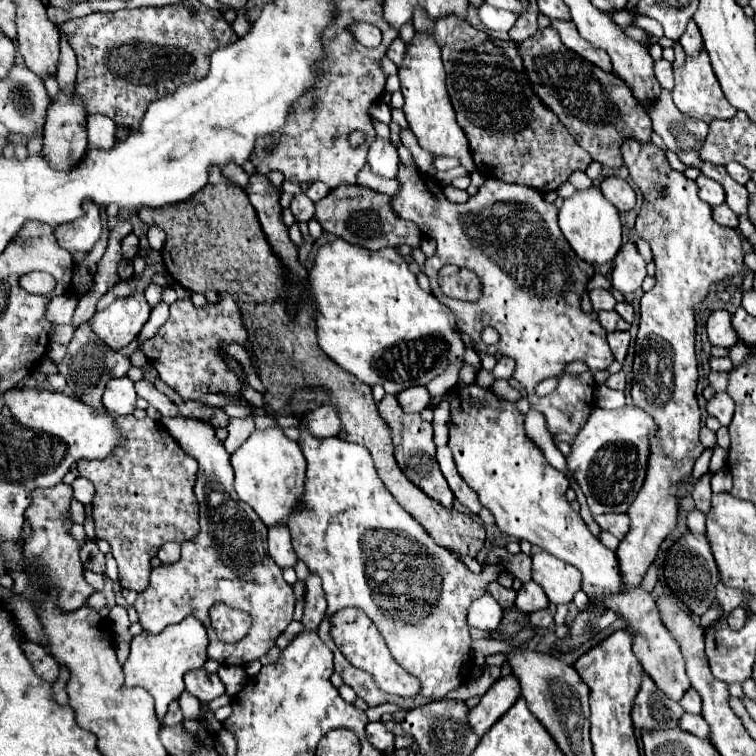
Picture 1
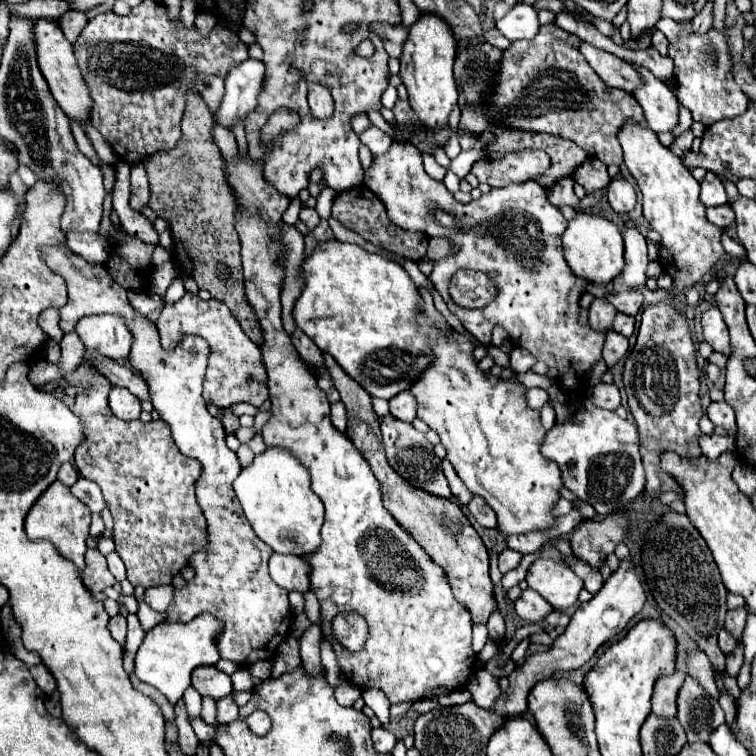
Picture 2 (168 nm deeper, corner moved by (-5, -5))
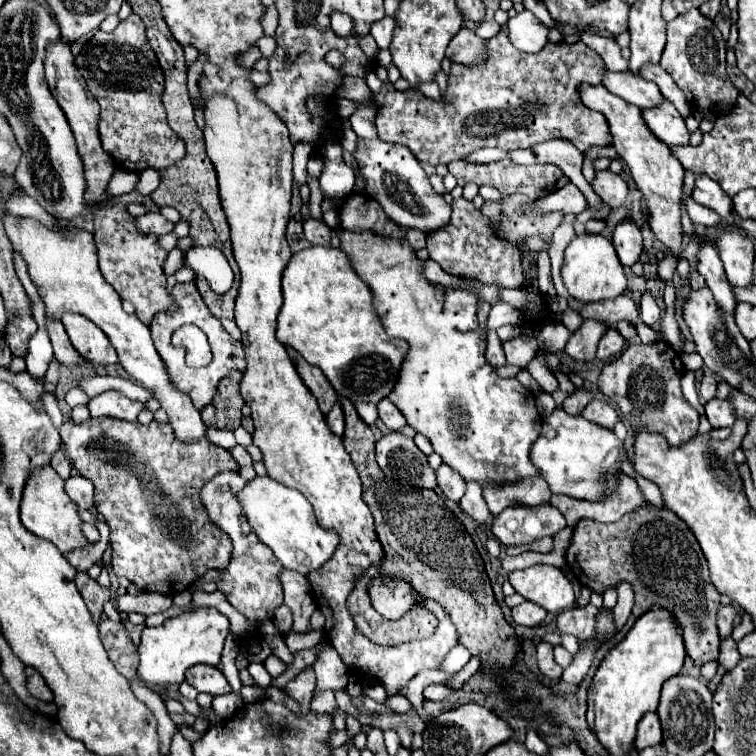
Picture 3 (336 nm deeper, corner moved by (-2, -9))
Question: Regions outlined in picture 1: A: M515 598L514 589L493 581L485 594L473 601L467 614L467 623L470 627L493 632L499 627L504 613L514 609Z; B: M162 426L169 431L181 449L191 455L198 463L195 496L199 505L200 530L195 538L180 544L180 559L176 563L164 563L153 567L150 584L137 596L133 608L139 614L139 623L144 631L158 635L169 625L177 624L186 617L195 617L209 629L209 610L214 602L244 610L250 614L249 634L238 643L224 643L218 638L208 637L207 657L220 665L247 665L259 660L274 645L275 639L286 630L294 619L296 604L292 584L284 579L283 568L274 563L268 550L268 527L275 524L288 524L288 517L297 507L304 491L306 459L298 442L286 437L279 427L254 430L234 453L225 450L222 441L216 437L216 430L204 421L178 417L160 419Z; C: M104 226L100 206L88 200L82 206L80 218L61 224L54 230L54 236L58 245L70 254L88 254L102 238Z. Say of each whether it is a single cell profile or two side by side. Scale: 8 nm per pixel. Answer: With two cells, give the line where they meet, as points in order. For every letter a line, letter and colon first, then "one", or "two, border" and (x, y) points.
A: two, border (487, 590), (495, 600), (505, 611)
B: two, border (230, 454), (229, 462), (233, 469), (233, 488), (236, 494), (255, 511), (267, 527)
C: one

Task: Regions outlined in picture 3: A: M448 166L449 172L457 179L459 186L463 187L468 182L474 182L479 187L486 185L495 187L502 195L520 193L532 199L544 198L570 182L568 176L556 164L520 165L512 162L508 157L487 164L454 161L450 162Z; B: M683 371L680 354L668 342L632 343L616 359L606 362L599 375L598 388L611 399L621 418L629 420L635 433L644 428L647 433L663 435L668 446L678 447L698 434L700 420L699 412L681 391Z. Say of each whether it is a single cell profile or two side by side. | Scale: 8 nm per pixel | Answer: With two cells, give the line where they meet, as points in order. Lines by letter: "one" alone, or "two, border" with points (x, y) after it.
A: one
B: one

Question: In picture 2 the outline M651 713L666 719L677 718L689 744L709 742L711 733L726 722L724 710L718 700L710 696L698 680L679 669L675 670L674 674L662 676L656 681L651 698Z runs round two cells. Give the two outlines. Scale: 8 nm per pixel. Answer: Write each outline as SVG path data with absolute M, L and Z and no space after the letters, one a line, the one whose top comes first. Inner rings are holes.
M679 669L674 674L660 677L656 681L654 692L651 698L651 713L657 717L671 719L677 713L677 696L687 673Z
M686 675L679 688L676 704L675 718L680 721L689 744L709 742L711 733L726 722L718 700L690 675Z

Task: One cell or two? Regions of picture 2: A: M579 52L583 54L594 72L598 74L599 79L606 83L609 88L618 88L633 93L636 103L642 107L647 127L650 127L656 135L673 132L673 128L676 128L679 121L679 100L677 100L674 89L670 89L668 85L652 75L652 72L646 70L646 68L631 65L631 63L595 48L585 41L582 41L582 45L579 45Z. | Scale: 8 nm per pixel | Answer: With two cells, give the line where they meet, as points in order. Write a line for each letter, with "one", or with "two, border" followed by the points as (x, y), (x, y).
A: two, border (634, 65), (633, 67), (642, 79), (642, 84), (632, 92)

